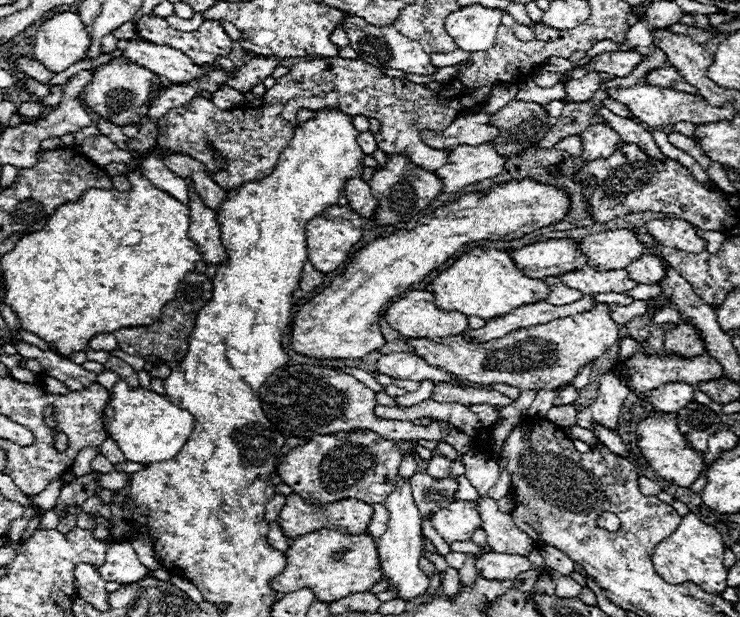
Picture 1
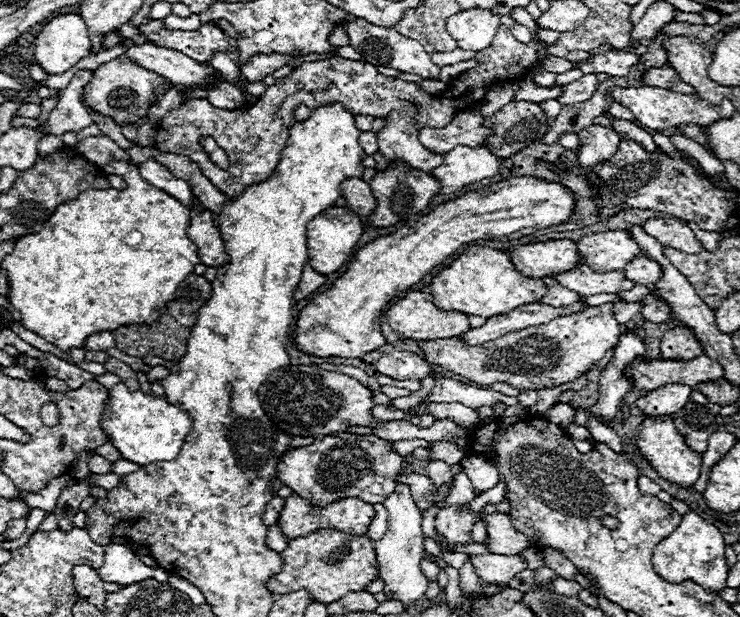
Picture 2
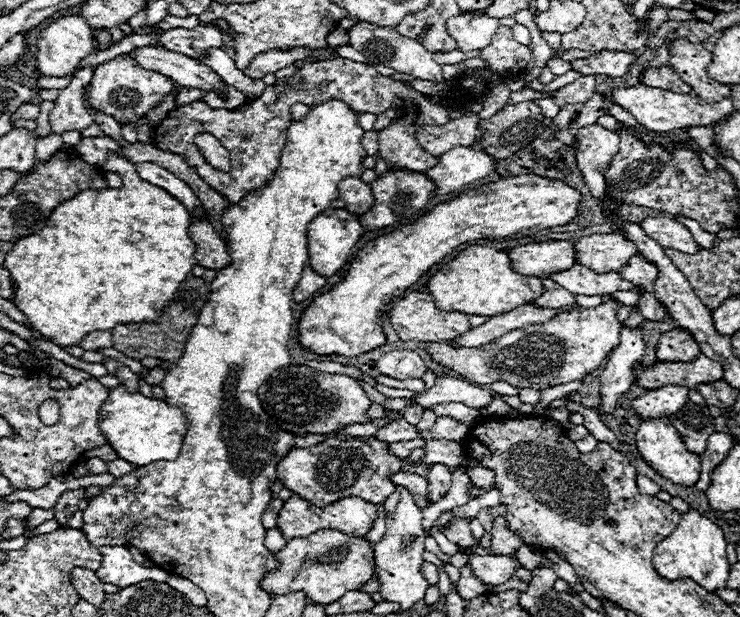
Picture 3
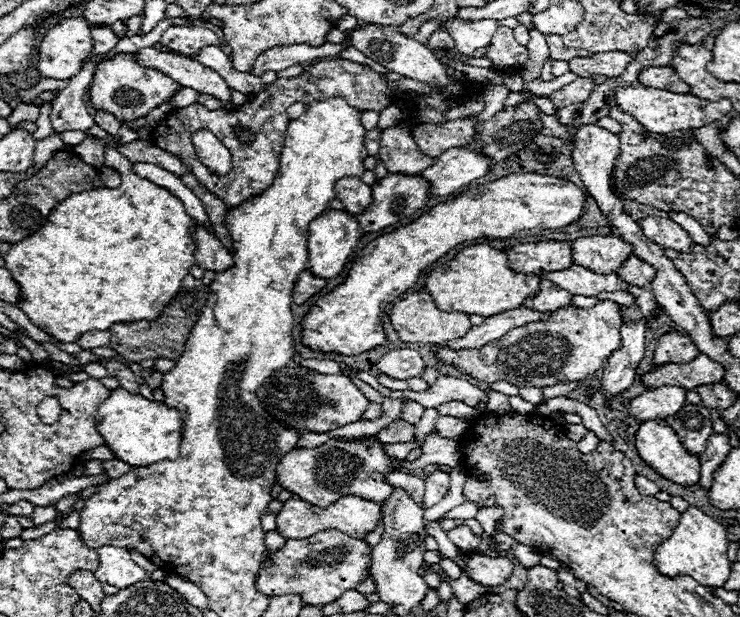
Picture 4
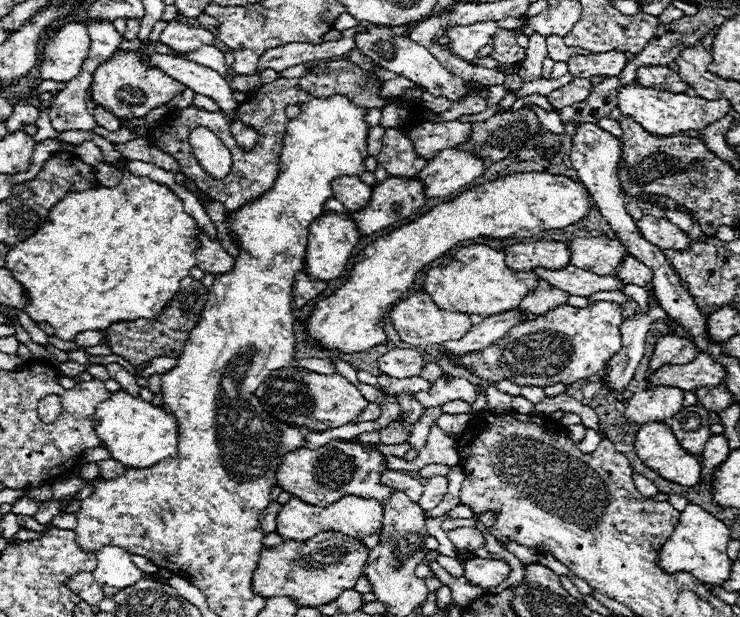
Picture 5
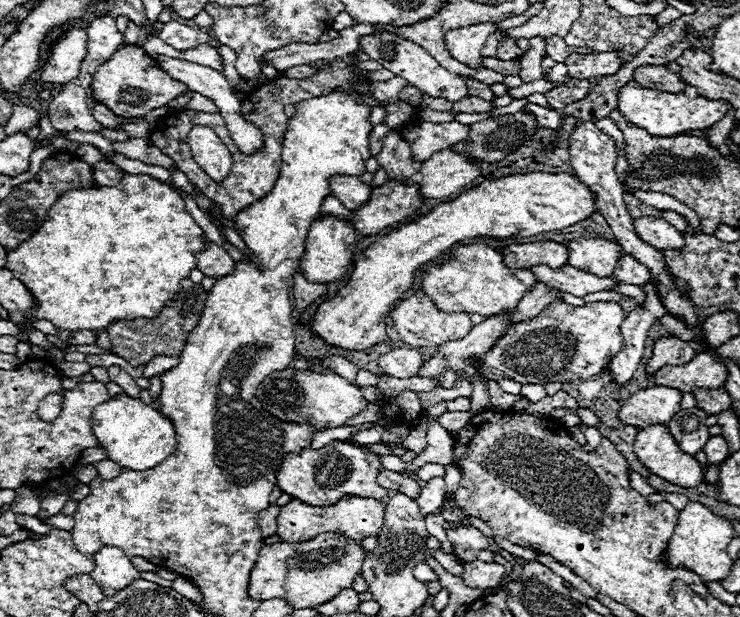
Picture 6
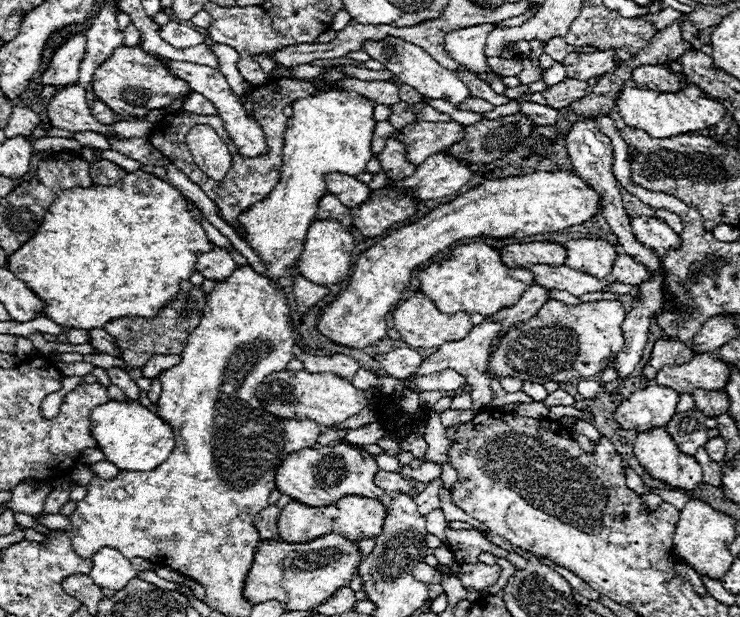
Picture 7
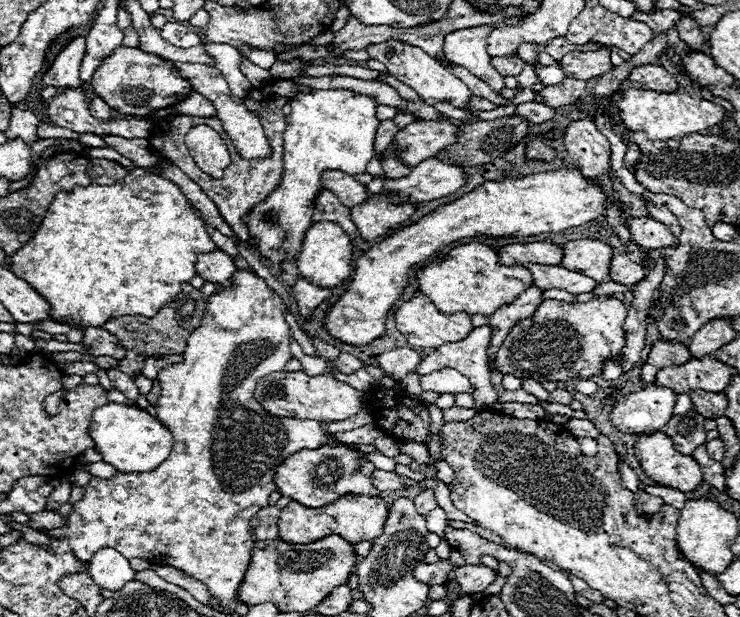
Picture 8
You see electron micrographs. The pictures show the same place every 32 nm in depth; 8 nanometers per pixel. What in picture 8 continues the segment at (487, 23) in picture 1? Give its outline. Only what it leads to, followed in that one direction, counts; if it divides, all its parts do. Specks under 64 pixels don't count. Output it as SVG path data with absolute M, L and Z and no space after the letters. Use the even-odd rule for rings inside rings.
M476 26L450 32L444 40L444 56L454 64L464 66L476 78L484 80L494 92L504 88L504 76L492 66L492 56L488 54L488 34L492 26Z

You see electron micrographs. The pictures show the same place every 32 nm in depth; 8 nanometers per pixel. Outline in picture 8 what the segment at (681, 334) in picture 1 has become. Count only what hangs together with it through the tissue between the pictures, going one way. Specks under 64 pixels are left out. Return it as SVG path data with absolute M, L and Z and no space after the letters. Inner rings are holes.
M654 342L648 360L642 366L642 374L640 374L640 382L644 386L654 384L654 376L658 370L662 370L664 366L680 366L684 362L688 362L692 356L688 352L686 346L682 344L674 344L674 342Z

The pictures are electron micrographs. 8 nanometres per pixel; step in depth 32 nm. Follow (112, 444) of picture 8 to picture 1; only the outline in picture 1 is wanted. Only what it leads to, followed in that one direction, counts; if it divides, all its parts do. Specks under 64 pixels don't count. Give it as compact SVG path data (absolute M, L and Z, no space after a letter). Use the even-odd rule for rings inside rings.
M124 380L116 382L110 388L110 399L103 413L103 424L108 436L124 452L124 458L140 464L172 460L182 450L194 430L194 418L190 412L174 406L166 396L146 392L142 388L130 390Z

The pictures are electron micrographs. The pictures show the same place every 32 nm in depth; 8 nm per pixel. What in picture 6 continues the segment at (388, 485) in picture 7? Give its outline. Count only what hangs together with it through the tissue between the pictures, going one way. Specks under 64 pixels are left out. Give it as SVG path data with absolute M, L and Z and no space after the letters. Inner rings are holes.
M382 470L378 474L378 486L394 490L394 492L402 492L410 498L418 498L418 494L420 494L420 486L414 478L400 474L400 472L390 472L390 470Z

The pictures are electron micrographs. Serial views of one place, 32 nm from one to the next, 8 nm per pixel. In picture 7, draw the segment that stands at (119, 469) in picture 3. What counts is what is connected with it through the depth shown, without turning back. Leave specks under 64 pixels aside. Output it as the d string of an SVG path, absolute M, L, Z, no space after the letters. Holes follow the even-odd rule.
M102 460L102 462L96 462L96 464L92 464L92 466L88 466L98 478L104 478L104 480L110 480L110 478L114 478L116 474L120 474L120 470L116 468L116 466L112 466L110 462L106 462L106 460Z

